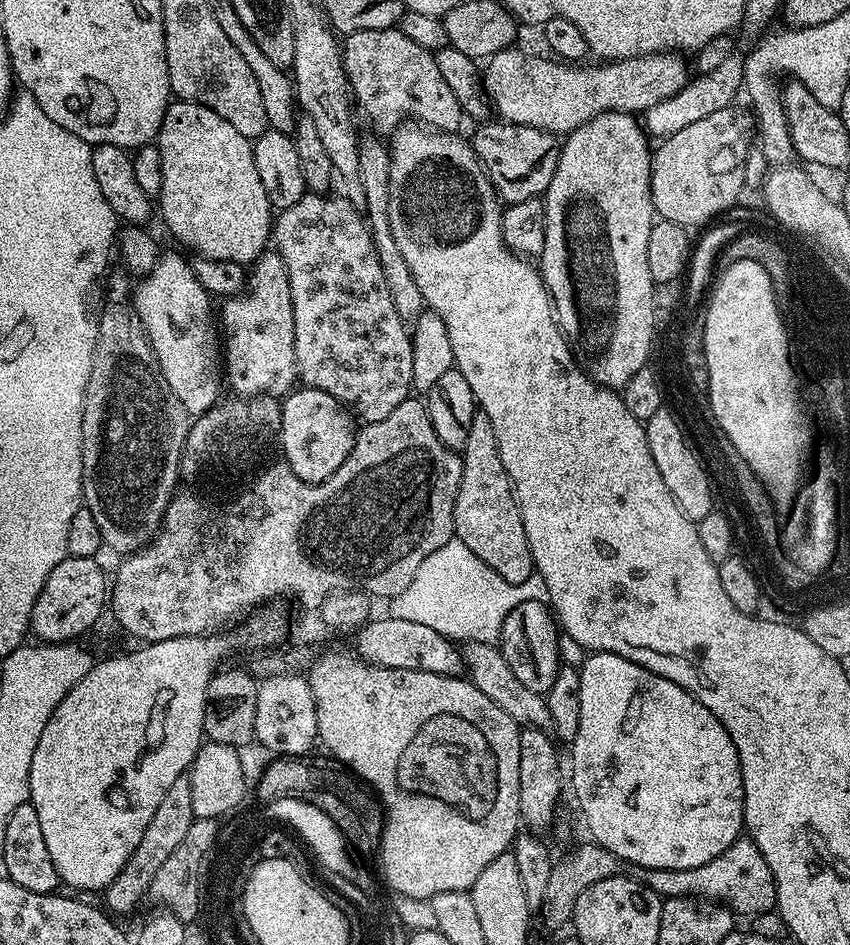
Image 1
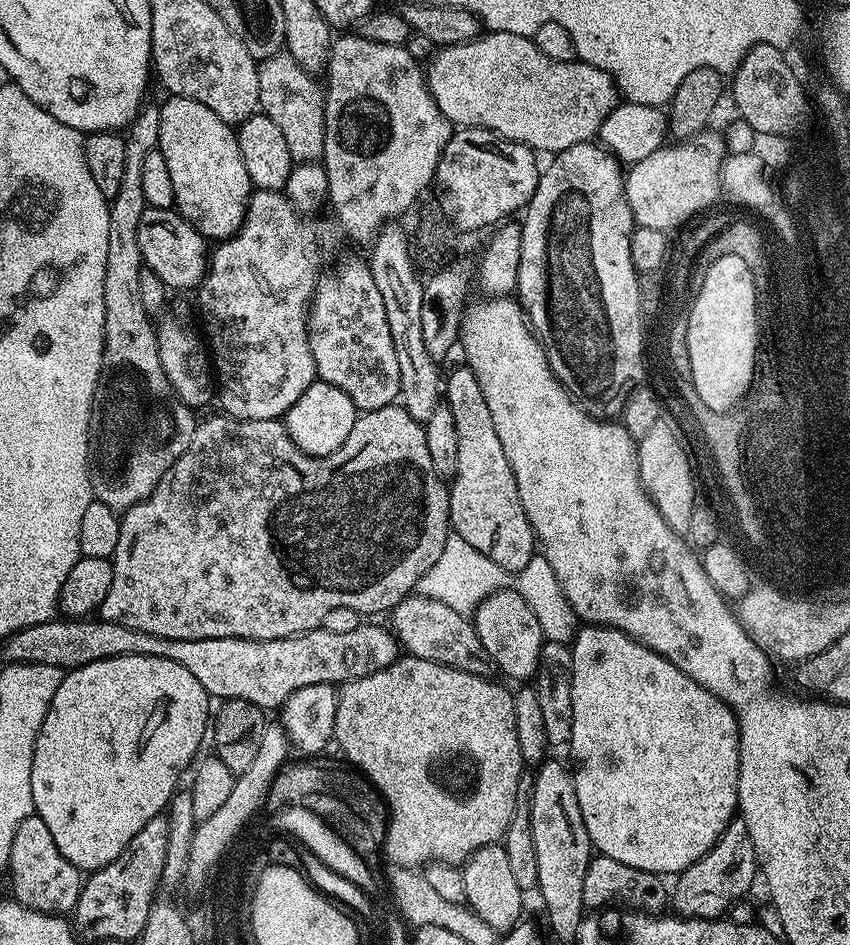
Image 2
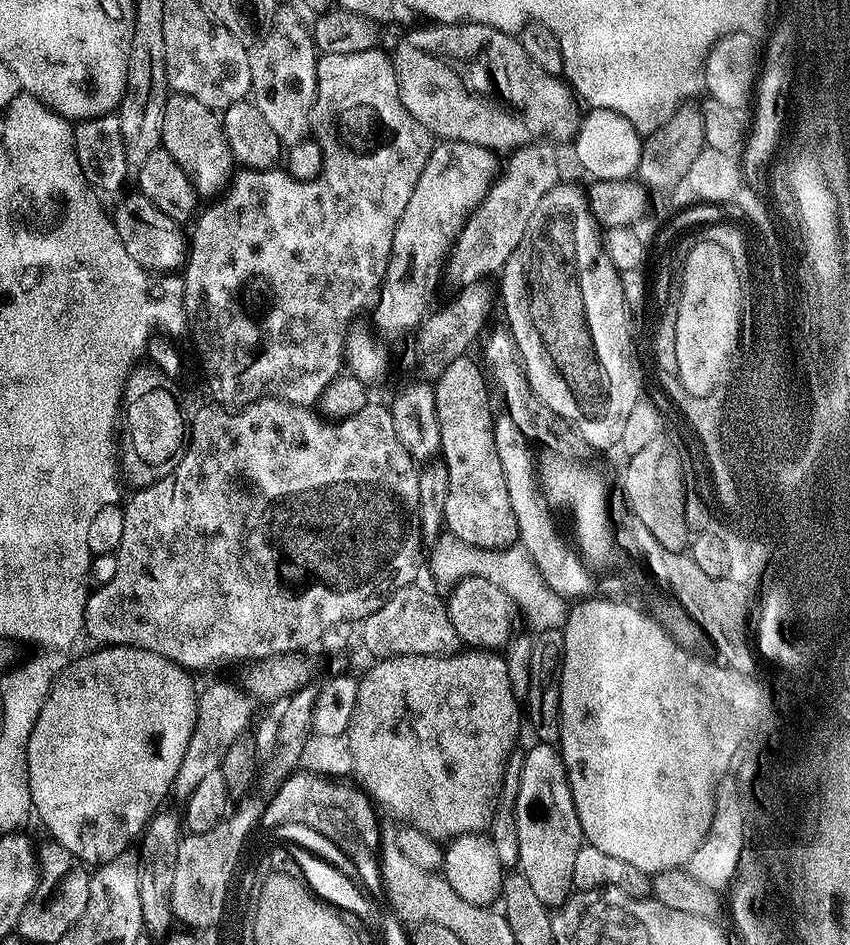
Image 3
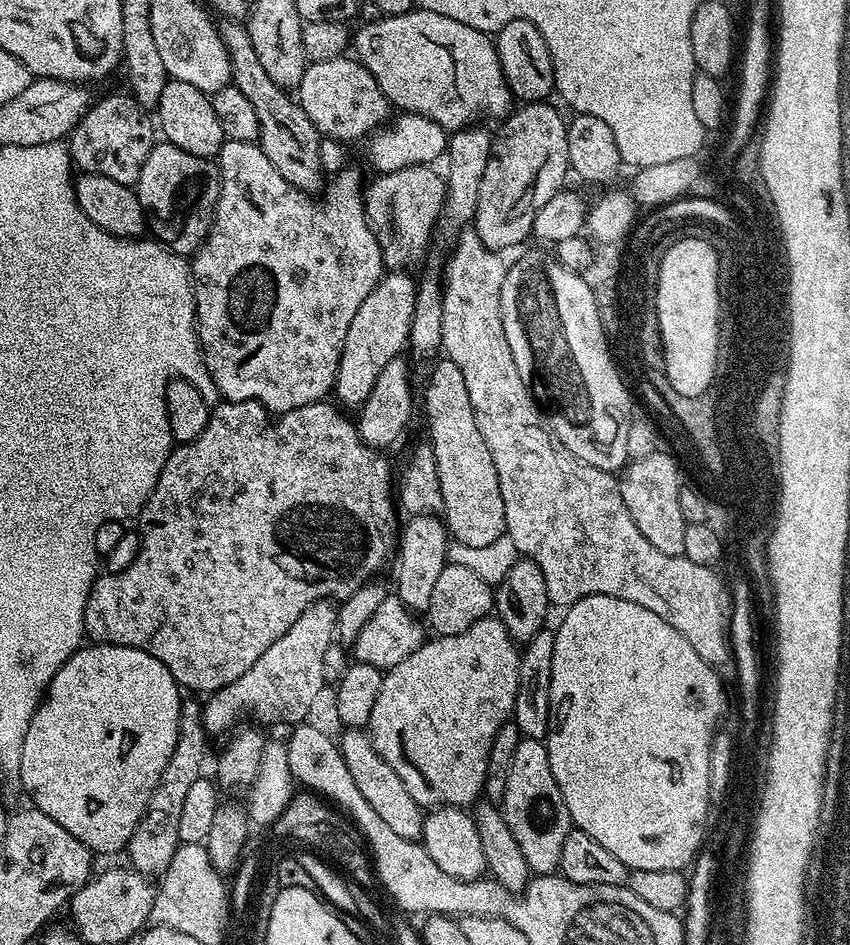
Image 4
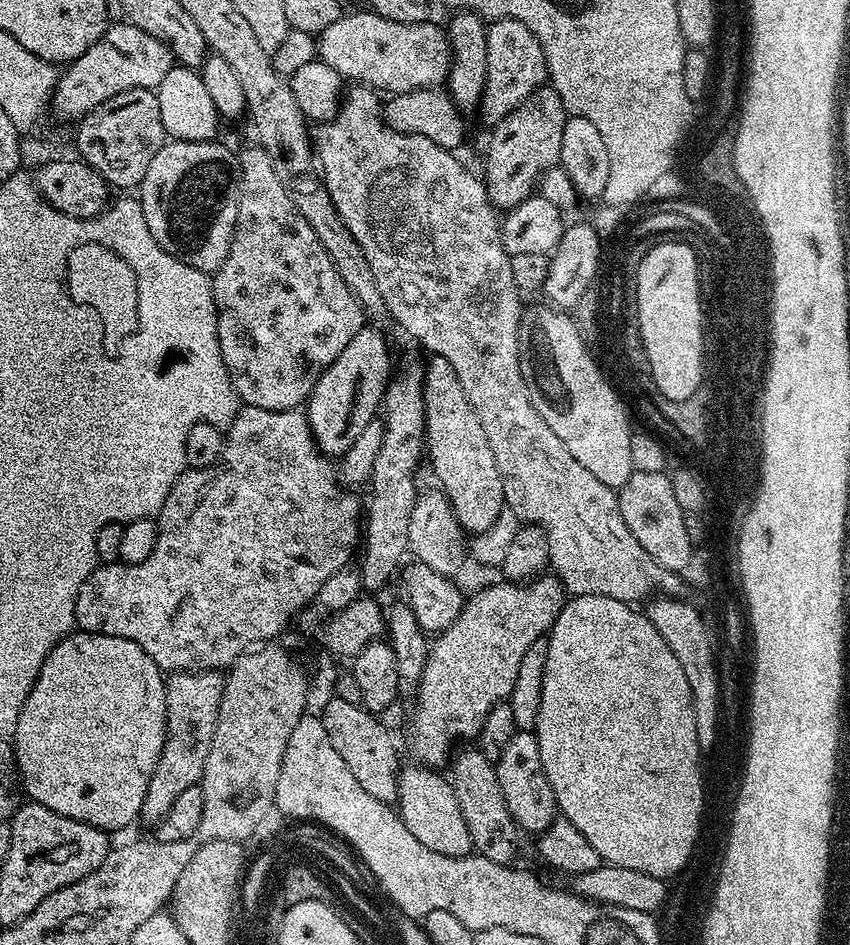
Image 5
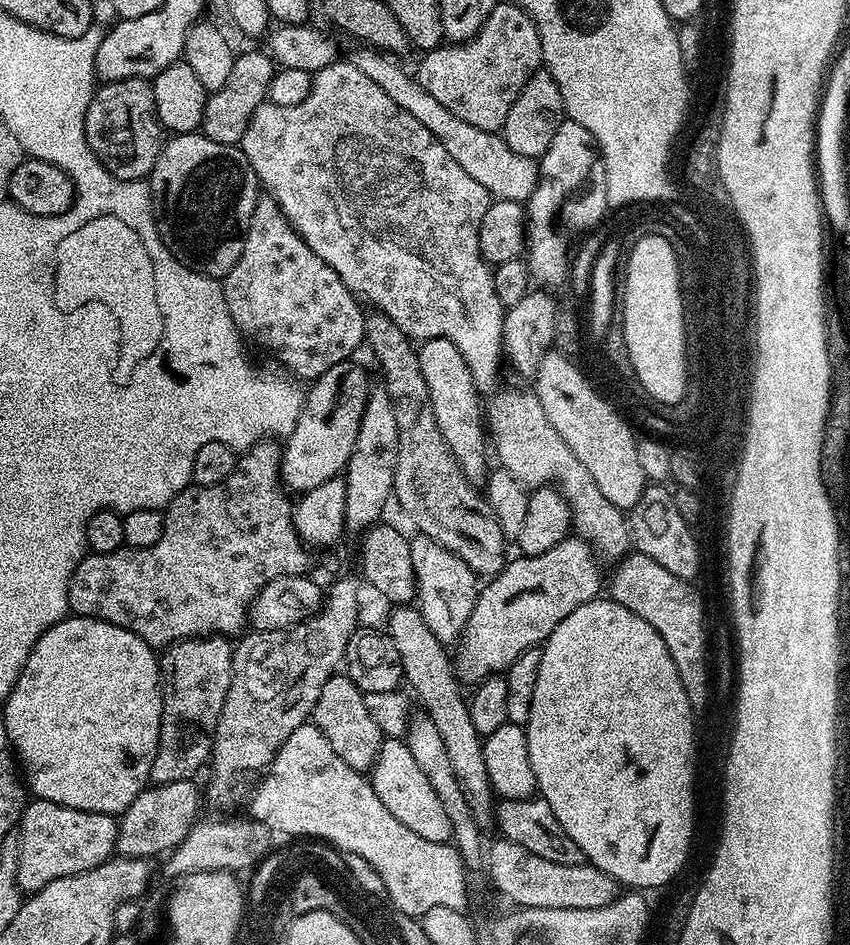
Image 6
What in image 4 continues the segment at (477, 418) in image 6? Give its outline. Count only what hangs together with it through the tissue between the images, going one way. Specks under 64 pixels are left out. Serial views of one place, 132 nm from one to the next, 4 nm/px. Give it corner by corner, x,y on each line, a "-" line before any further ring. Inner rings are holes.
440,358
431,365
430,371
424,388
424,412
428,415
427,439
434,450
438,478
442,482
442,519
455,543
490,546
490,542
505,535
506,526
506,506
502,506
494,458
490,458
486,438
482,438
482,430
478,430
462,370
458,370
452,360

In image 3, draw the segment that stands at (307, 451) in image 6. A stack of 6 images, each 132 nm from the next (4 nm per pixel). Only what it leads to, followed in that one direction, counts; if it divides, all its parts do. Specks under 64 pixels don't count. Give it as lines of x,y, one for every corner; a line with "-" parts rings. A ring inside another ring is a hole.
457,140
433,143
426,167
406,202
406,210
402,210
402,218
398,218
394,246
390,246
390,262
370,308
372,324
382,335
411,333
428,315
440,276
442,280
443,260
457,232
461,232
468,215
482,202
497,174
498,156
490,148

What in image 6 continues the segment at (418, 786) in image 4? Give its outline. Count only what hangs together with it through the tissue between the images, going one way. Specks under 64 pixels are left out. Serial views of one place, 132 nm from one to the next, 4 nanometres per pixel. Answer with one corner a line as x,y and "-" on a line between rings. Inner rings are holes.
569,538
561,544
555,544
546,554
537,556
517,555
517,560
509,559
497,576
491,577
488,584
479,589
474,602
474,610
464,627
460,648
460,661
455,661
457,677
465,685
475,686
487,676
507,673
515,660
527,650
543,645
549,634
570,614
570,610
578,610
586,602
597,599
600,592
600,572
596,569
597,557
592,545
586,540

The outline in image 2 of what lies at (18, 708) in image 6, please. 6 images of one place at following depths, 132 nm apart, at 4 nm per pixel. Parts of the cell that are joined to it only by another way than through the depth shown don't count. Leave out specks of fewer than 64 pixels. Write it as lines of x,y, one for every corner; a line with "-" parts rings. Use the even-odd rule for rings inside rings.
119,656
118,658
106,658
98,662
90,662
81,668
74,668
65,671
62,678
62,686
54,693
54,702
50,702
50,710
45,715
45,720
40,727
40,733
34,746
34,762
30,770
30,790
32,791
32,806
35,815
46,822
50,834
54,834
54,846
62,854
62,858
70,861
75,868
91,874
100,868
105,868
150,822
150,818
161,815
167,809
171,798
178,791
180,775
189,768
197,759
196,751
200,748
200,743
206,740
206,733
210,728
210,708
208,712
210,697
208,691
190,674
190,670
185,670
183,666
178,666
178,662
170,662
166,658
154,658
153,656

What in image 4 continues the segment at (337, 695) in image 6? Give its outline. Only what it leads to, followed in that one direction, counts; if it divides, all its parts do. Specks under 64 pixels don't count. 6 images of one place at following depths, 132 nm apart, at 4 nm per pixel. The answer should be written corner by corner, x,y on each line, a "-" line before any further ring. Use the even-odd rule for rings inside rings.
344,728
339,733
338,743
342,758
346,762
346,770
350,770
350,778
354,778
358,790
362,790
362,798
370,802
371,808
393,828
394,834
407,840
419,841
424,835
425,809
418,802
414,802
414,797
410,790
406,790
402,778
394,774
394,766
390,766
390,762
386,762
386,758
382,758
382,754
374,750
372,738
367,731
362,728

